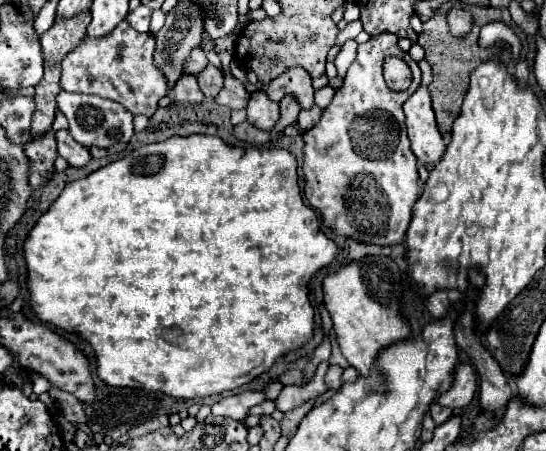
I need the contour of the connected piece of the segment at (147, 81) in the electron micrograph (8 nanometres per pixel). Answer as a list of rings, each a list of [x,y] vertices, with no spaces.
[[[127,21],[119,23],[105,37],[85,37],[61,61],[61,87],[71,93],[91,93],[103,99],[121,103],[133,115],[151,117],[157,101],[167,95],[169,85],[165,75],[153,61],[155,37],[151,33],[137,33]]]

